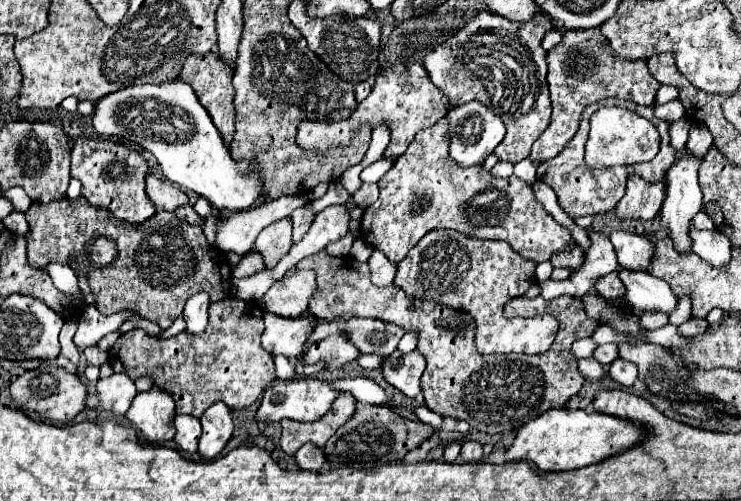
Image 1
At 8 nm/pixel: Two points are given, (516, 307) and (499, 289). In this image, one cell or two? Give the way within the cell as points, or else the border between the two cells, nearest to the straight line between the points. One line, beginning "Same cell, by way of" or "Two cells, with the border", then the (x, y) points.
Two cells, with the border (555, 317), (545, 313), (531, 318), (506, 318), (504, 316), (504, 304), (512, 298), (525, 296)

